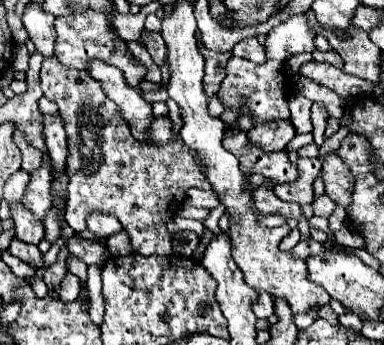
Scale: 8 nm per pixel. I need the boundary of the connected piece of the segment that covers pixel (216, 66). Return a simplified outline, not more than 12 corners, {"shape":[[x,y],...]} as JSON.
{"shape":[[204,45],[206,95],[214,97],[224,79],[230,53],[212,53]]}

